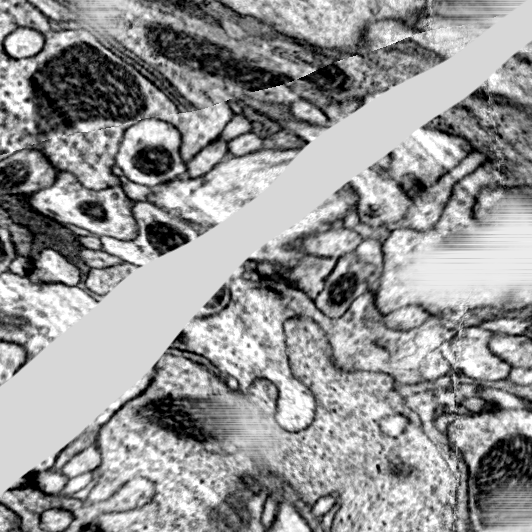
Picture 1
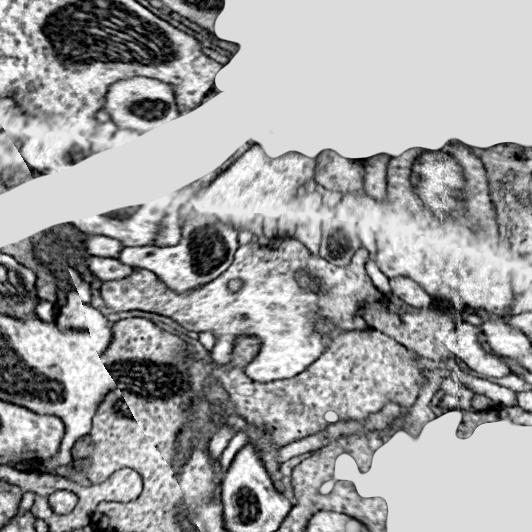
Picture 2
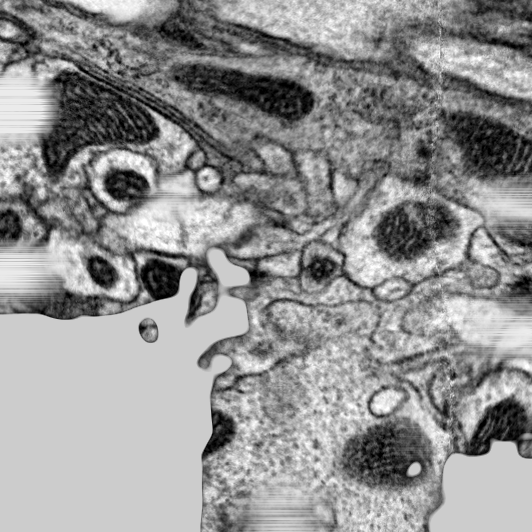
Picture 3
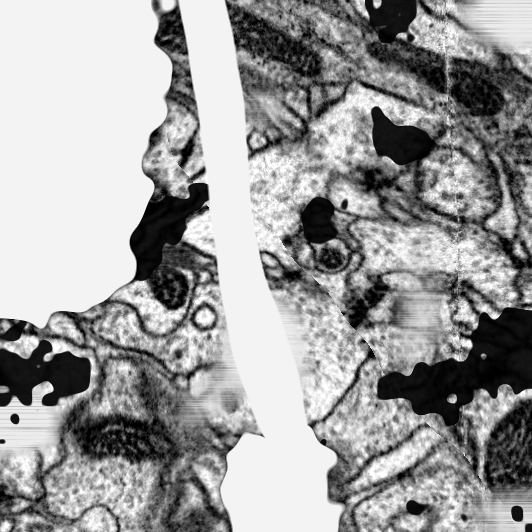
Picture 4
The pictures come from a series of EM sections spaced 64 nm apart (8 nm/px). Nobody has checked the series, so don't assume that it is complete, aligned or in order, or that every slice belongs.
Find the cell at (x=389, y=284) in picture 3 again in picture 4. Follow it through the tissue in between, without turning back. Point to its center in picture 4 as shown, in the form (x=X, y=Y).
(x=404, y=281)

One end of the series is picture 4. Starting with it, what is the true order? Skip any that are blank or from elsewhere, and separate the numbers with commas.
4, 2, 1, 3

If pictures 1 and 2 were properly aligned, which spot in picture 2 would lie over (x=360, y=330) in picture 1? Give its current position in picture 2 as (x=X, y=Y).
(x=371, y=284)

